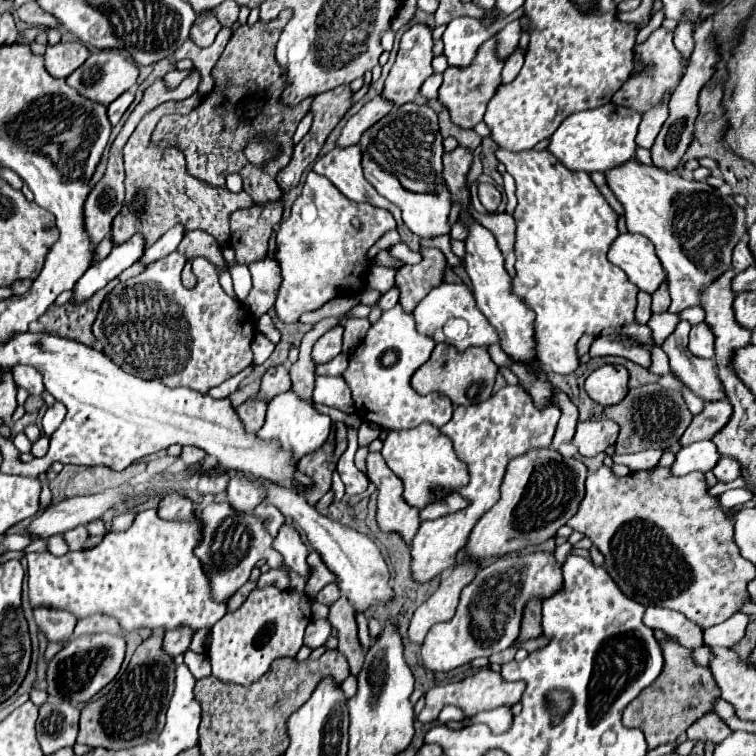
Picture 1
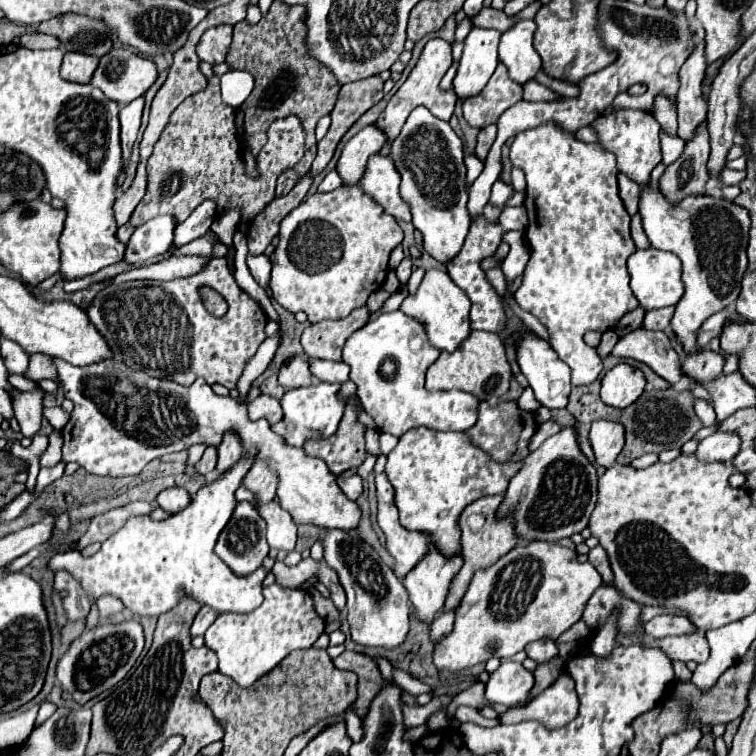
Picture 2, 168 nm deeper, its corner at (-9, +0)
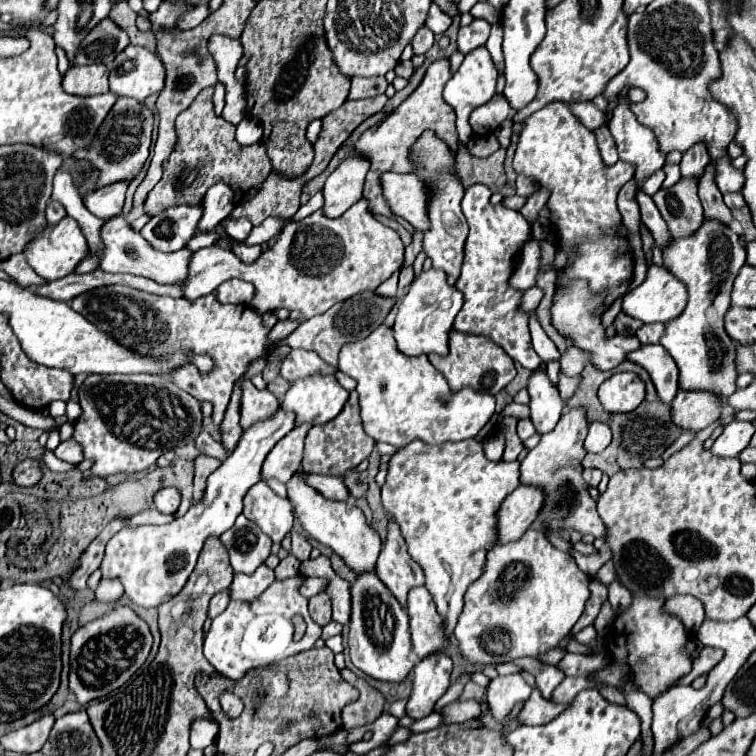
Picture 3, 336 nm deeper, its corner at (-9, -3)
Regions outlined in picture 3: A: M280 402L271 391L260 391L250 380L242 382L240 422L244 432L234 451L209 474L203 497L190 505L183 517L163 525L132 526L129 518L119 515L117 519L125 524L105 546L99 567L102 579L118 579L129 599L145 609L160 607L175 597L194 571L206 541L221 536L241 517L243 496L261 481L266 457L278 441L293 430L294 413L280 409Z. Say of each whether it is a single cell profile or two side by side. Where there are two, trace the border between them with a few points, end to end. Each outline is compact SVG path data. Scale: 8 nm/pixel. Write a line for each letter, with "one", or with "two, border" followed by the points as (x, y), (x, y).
A: two, border (279, 407), (272, 416), (262, 421), (257, 421), (244, 430)

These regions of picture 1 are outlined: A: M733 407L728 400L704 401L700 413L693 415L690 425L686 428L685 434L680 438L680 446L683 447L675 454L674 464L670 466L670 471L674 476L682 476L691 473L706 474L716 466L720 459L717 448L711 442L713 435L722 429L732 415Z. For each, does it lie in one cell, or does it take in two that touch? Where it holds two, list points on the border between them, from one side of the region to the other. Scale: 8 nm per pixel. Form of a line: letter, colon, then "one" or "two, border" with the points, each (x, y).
A: two, border (710, 439), (700, 439), (683, 447)

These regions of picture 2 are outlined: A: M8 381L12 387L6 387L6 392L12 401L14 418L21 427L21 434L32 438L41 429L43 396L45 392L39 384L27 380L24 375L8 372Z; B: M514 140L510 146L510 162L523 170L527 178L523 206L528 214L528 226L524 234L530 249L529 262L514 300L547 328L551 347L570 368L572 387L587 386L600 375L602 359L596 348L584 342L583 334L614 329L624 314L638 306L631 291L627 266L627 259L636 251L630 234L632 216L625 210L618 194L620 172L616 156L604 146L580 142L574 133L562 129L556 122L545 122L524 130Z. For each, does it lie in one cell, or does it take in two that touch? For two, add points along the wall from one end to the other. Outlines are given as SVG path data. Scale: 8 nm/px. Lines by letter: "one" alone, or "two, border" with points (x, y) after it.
A: two, border (12, 387), (14, 386), (23, 391), (41, 389)
B: one

